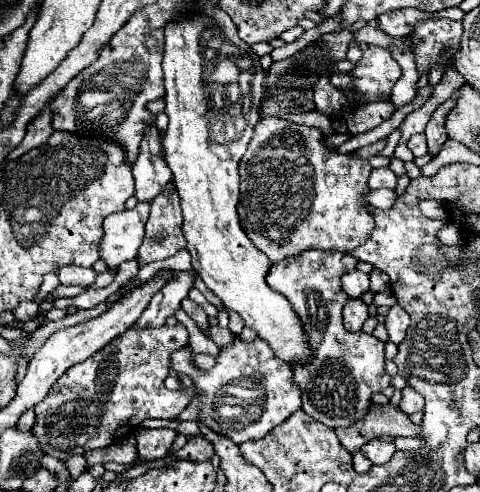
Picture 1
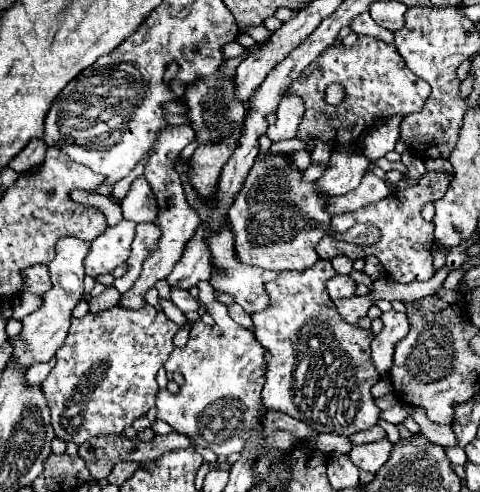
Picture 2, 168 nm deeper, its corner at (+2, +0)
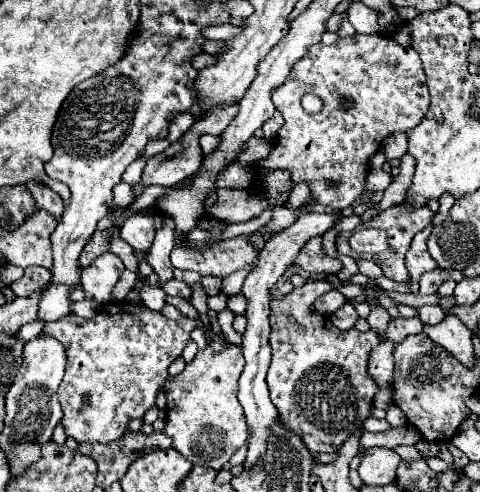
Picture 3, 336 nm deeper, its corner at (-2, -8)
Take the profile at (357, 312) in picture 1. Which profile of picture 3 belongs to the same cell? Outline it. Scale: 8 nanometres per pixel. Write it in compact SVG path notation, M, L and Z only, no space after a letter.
M344 304L338 312L334 312L332 316L330 316L330 320L334 322L334 326L336 328L340 328L340 330L350 330L350 328L354 328L356 326L356 322L358 322L358 312L356 312L356 308L354 308L354 304Z

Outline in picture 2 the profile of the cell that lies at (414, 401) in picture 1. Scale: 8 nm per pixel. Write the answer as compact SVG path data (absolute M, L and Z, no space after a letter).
M414 408L414 410L412 410L412 418L418 422L418 426L420 426L420 434L426 436L428 440L432 440L434 444L456 446L456 436L454 436L452 428L428 420L428 418L426 418L426 412L422 412L422 408Z

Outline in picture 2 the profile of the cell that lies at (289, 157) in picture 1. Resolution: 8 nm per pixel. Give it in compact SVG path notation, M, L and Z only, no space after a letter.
M270 152L268 158L256 160L228 212L238 260L278 272L312 268L318 260L316 244L330 228L330 214L324 210L326 202L328 198L314 190L314 182L304 182L300 172L282 154Z

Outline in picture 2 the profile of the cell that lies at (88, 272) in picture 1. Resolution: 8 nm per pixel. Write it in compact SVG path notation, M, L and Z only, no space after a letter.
M34 264L30 268L22 270L22 282L24 282L24 292L30 294L40 294L40 292L48 292L50 288L50 276L48 276L48 268L46 264Z

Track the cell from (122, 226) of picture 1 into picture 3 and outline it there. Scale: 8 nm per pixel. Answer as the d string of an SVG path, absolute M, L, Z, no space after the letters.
M104 252L90 266L82 268L82 284L80 286L96 302L104 304L110 300L110 292L116 286L116 282L120 280L122 272L124 272L122 260L112 252Z

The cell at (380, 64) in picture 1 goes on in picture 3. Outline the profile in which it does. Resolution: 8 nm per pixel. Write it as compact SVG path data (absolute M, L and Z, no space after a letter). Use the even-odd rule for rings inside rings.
M356 34L352 38L342 38L332 46L316 44L308 50L308 54L294 64L290 76L282 86L278 86L272 94L276 110L284 110L284 126L274 142L274 148L268 158L258 162L258 170L274 170L286 168L292 172L294 182L308 182L310 194L326 206L334 210L344 210L354 204L354 200L366 188L366 174L368 174L368 160L374 152L380 150L382 140L392 132L406 132L420 124L424 114L428 112L430 94L426 86L426 74L422 70L422 62L418 52L410 46L402 46L388 36L362 36ZM304 94L314 94L324 102L320 114L308 114L300 106ZM342 98L352 98L354 104L350 110L340 108Z

